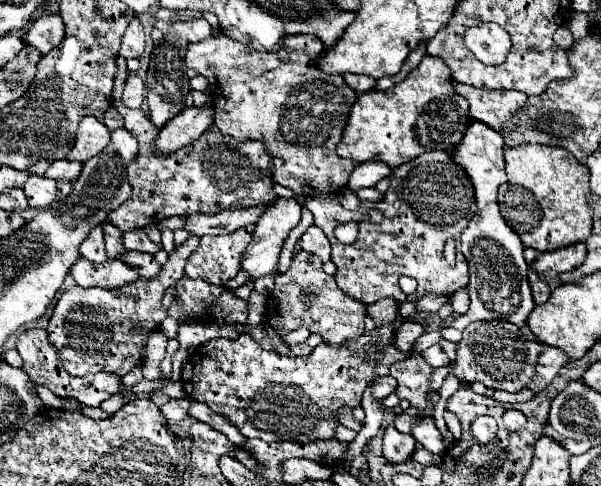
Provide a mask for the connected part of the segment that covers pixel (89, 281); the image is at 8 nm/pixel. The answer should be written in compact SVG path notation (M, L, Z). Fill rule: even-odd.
M78 258L78 262L72 266L72 278L82 288L120 288L124 284L130 284L138 280L138 270L126 266L120 260L106 260L104 264L94 264L84 258Z

